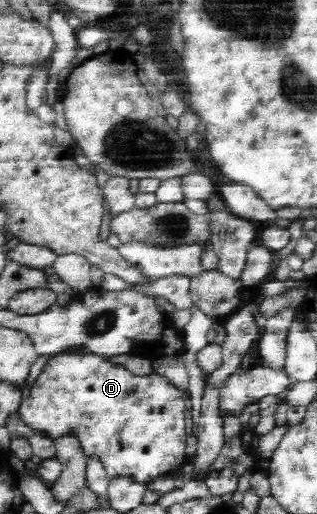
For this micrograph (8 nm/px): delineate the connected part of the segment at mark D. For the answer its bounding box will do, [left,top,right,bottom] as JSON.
[18,352,186,486]

